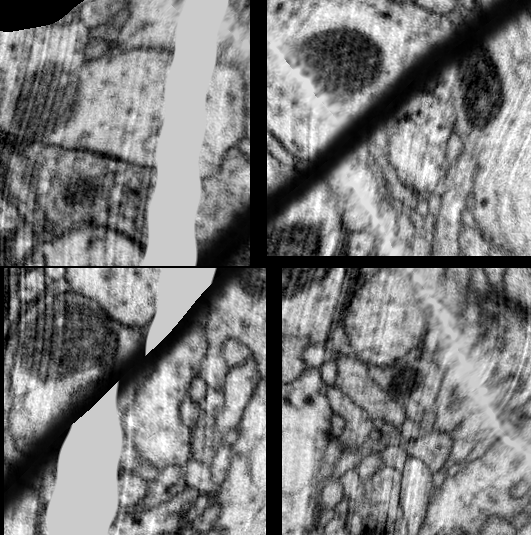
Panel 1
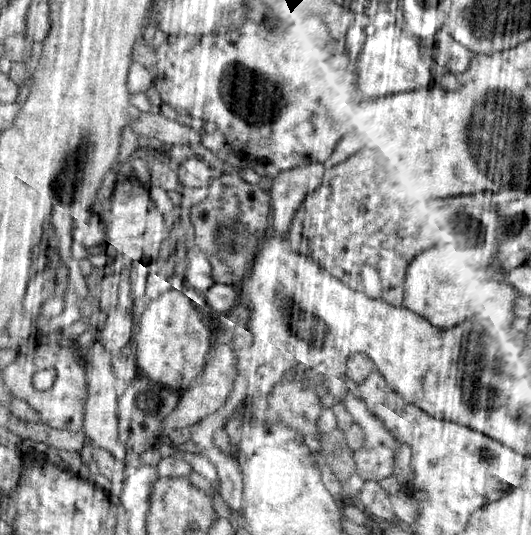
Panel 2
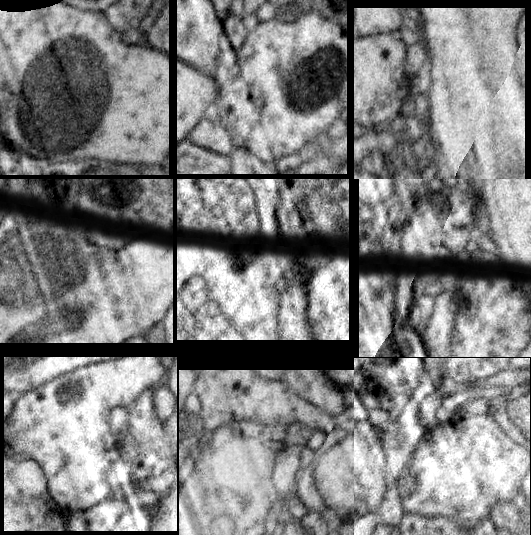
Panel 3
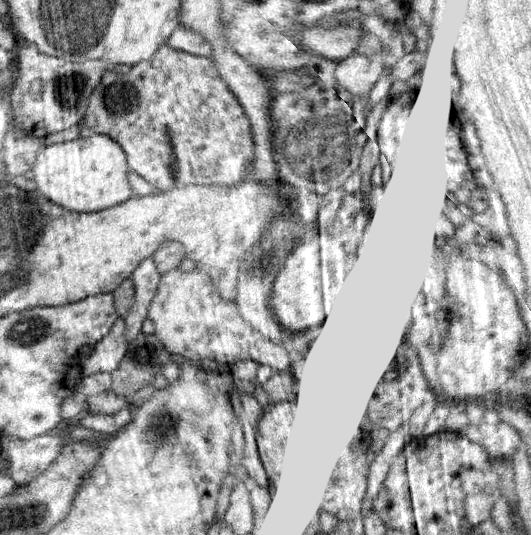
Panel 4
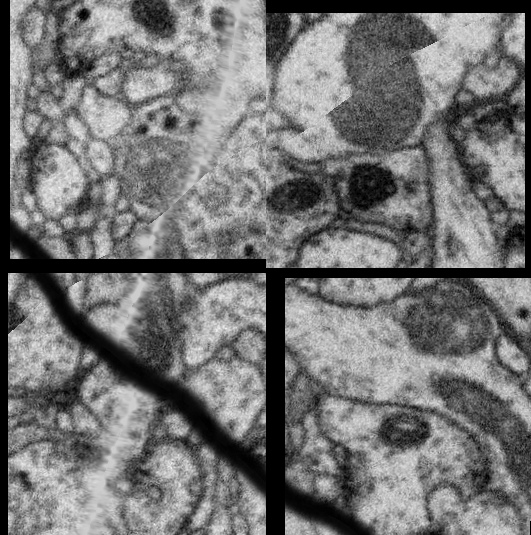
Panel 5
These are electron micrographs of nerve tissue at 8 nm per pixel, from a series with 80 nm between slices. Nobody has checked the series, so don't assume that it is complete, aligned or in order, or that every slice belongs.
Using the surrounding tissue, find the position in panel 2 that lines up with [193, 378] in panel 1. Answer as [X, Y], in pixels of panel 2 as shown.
[343, 404]

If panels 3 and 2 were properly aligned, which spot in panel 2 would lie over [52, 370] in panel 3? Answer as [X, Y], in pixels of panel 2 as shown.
[504, 438]

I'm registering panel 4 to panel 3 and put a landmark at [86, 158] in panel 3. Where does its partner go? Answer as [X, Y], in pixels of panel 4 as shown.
[96, 55]

